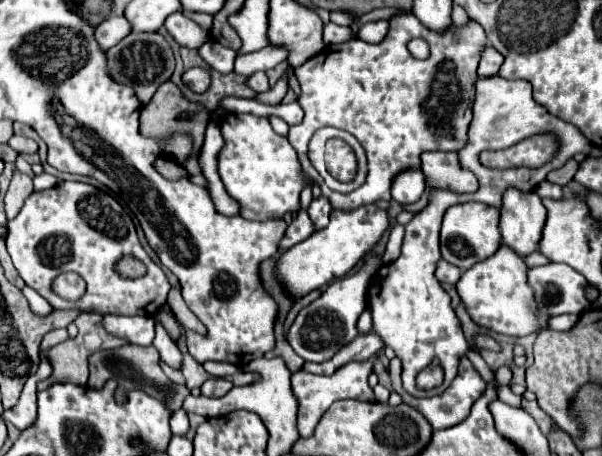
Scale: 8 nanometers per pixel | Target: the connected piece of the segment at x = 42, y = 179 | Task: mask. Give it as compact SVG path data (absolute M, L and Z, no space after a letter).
M47 173L37 175L33 181L35 181L35 191L45 191L45 189L51 189L51 187L55 187L55 185L59 183L59 179L57 179L57 177L47 175Z

